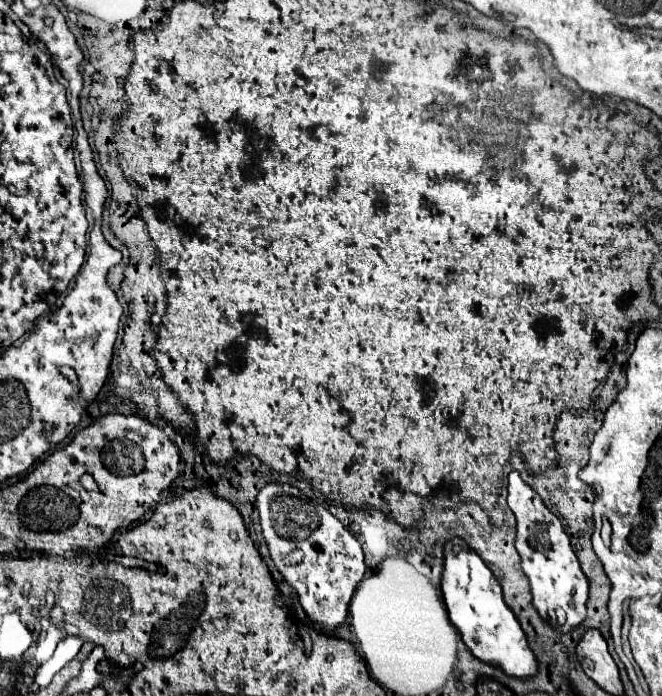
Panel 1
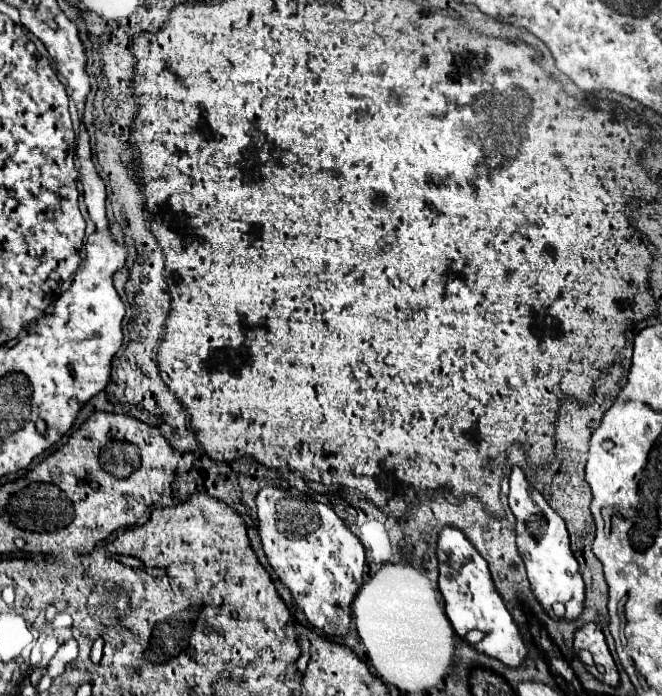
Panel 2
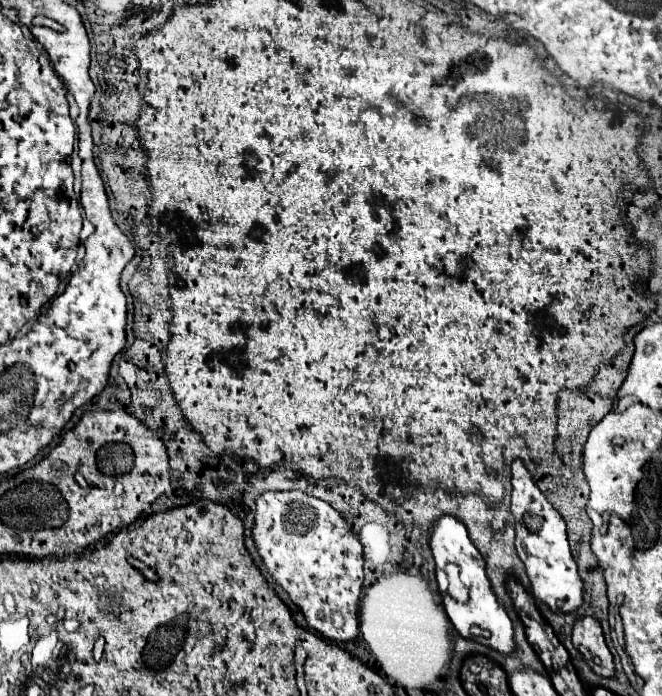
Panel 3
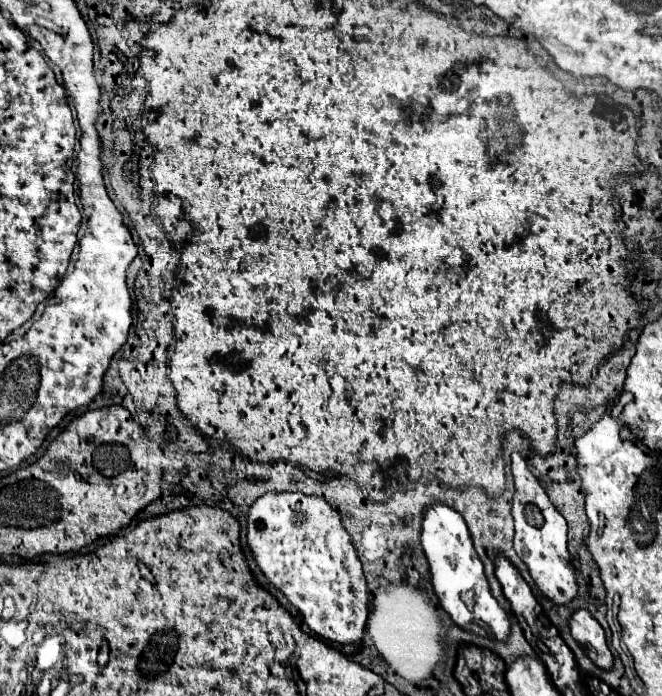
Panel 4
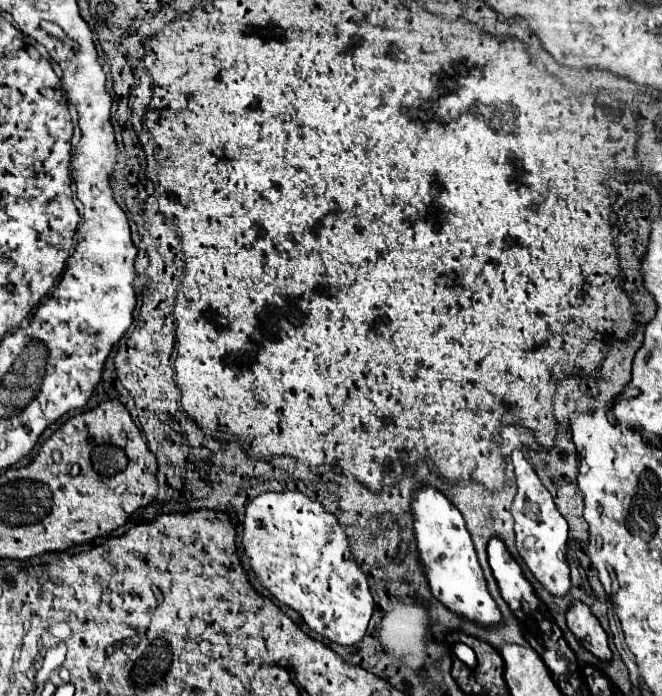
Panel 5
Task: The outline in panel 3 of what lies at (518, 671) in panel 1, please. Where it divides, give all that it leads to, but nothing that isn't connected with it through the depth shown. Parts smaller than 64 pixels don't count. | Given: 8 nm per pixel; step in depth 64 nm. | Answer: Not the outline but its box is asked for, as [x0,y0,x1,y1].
[428,514,514,652]

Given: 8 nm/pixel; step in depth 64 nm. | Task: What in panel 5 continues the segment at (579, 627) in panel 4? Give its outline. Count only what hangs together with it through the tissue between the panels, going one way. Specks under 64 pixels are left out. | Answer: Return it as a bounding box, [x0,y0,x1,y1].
[566,600,612,660]

